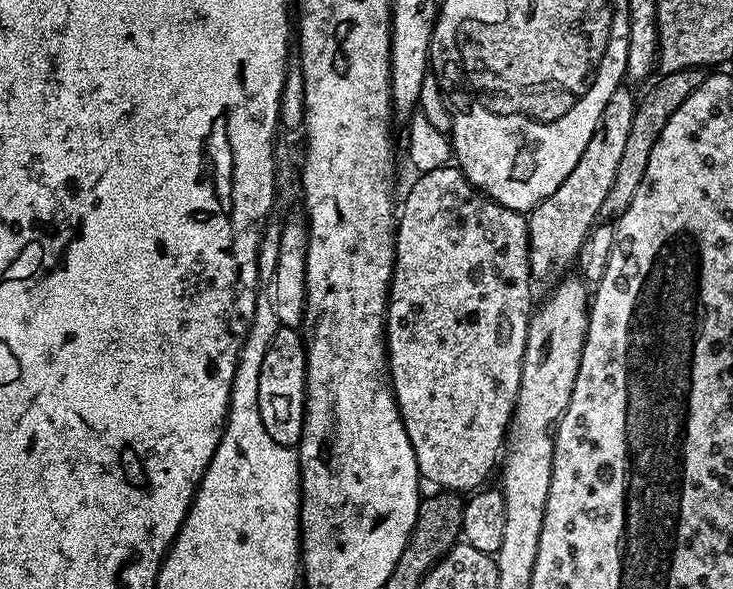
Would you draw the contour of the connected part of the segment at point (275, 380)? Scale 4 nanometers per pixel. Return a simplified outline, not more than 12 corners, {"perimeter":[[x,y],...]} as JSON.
{"perimeter":[[277,327],[257,364],[266,434],[295,447],[304,427],[304,340]]}

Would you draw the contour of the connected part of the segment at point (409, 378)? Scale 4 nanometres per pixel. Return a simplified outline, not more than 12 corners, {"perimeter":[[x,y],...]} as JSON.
{"perimeter":[[459,167],[396,225],[386,368],[416,465],[506,444],[528,224]]}

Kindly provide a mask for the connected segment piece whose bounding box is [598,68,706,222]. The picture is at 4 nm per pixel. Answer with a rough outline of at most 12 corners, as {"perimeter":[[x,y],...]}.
{"perimeter":[[703,68],[665,72],[639,97],[614,182],[598,213],[619,220],[670,114]]}

